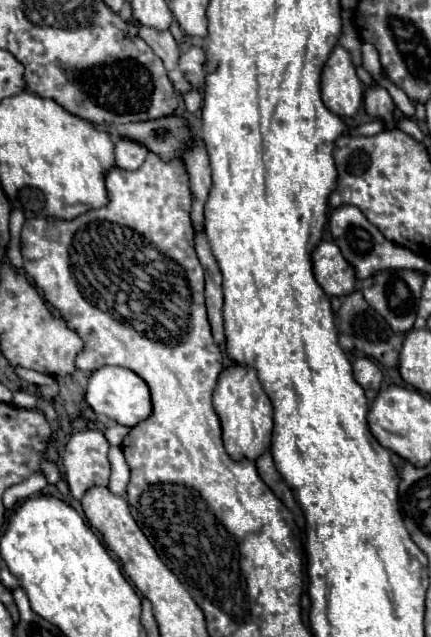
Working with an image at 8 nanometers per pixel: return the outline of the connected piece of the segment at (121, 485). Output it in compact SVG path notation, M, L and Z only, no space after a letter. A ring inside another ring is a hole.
M111 447L109 449L109 463L111 463L111 483L109 489L121 497L127 495L127 485L129 485L129 465L125 461L125 455L121 447Z

